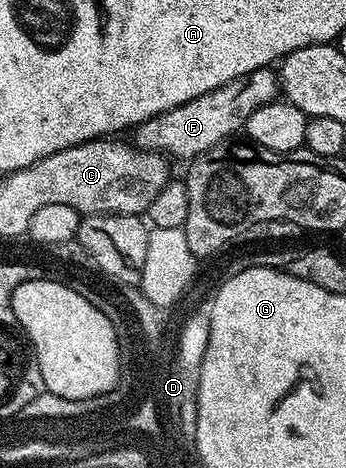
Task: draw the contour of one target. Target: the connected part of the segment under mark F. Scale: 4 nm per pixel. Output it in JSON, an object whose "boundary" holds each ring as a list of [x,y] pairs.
{"boundary":[[[264,66],[250,74],[239,76],[211,92],[203,92],[203,96],[195,96],[195,100],[187,100],[187,104],[179,104],[151,120],[132,127],[131,142],[139,150],[151,150],[173,160],[192,160],[215,144],[232,139],[236,135],[233,133],[244,127],[251,112],[278,101],[278,98],[278,71]]]}

